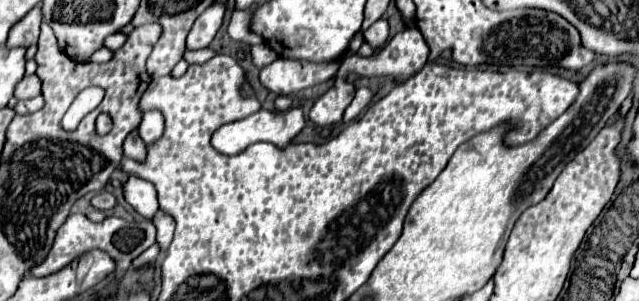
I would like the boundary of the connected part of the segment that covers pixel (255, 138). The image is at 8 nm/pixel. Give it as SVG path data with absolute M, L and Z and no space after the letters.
M302 107L298 109L292 109L292 111L286 111L280 115L274 115L274 119L269 122L270 111L261 109L260 111L244 118L237 120L228 125L222 125L222 129L218 129L214 133L214 149L224 153L224 155L236 155L240 151L244 151L247 147L250 147L252 143L268 142L274 143L276 147L280 149L286 149L286 145L290 145L294 141L294 137L304 129L304 117L302 117Z

